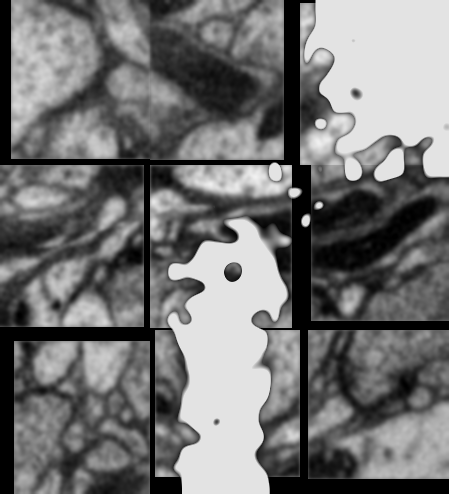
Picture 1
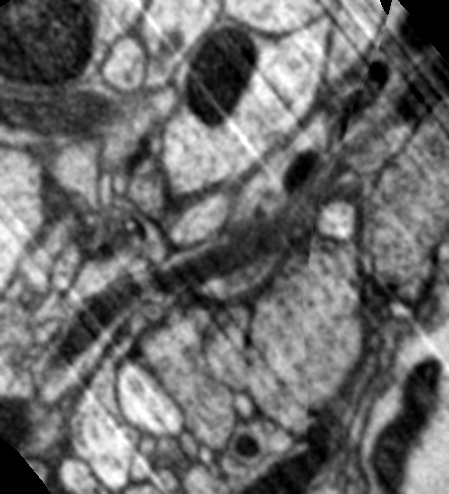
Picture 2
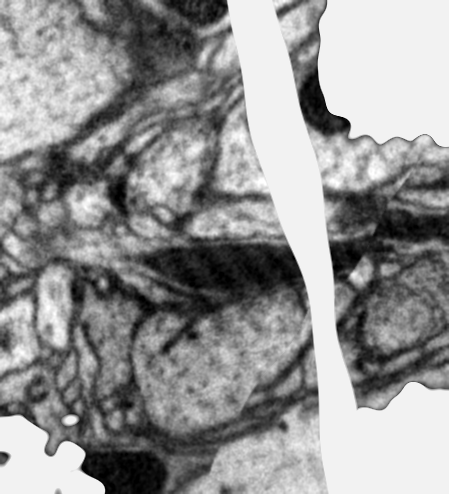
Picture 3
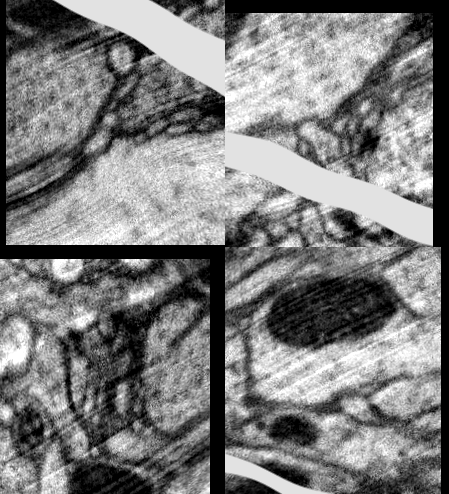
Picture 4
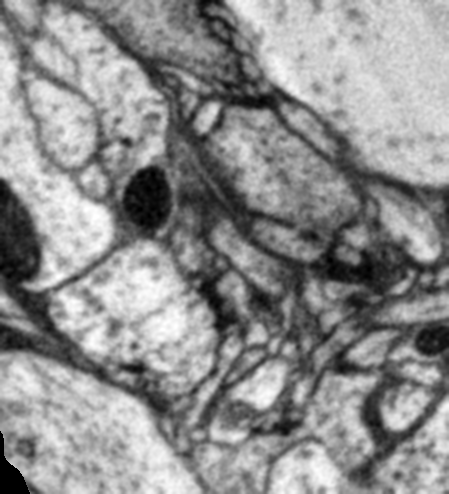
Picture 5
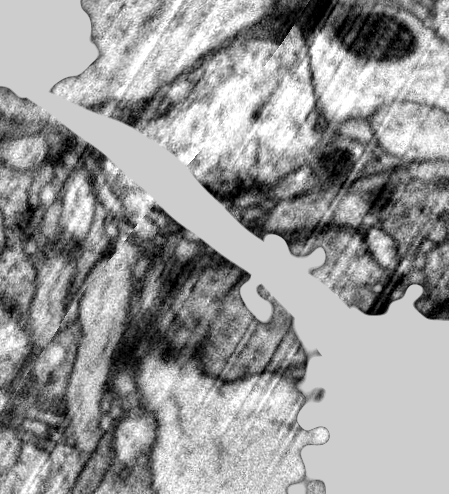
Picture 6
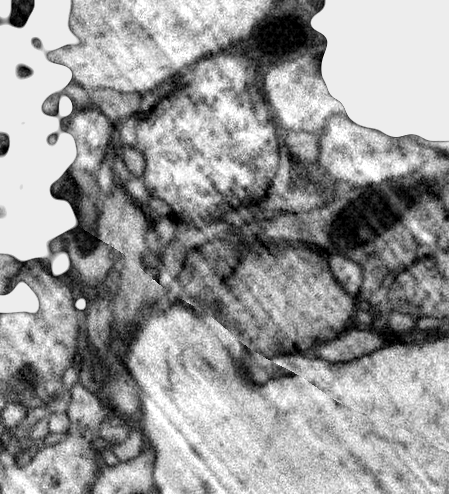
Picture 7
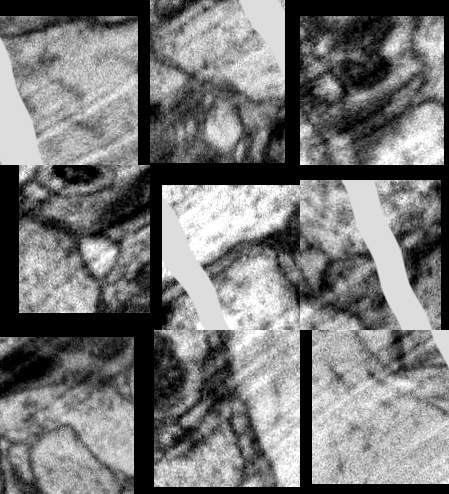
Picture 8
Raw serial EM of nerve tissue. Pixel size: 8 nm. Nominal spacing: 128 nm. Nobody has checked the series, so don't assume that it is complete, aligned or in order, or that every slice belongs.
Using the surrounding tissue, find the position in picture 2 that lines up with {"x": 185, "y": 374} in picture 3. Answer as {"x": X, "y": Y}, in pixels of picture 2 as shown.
{"x": 276, "y": 356}

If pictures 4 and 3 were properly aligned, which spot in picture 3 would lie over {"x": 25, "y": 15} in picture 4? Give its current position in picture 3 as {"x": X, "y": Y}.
{"x": 216, "y": 277}

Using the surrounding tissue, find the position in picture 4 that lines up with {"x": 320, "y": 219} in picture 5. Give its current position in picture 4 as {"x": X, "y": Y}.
{"x": 175, "y": 362}

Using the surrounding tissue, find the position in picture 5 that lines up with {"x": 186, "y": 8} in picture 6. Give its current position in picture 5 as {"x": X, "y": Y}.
{"x": 54, "y": 395}

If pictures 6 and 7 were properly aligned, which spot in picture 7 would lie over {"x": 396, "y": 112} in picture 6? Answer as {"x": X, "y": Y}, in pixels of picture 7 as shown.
{"x": 356, "y": 137}

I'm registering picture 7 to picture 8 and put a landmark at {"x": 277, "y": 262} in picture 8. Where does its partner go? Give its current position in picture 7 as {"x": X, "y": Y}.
{"x": 250, "y": 77}

